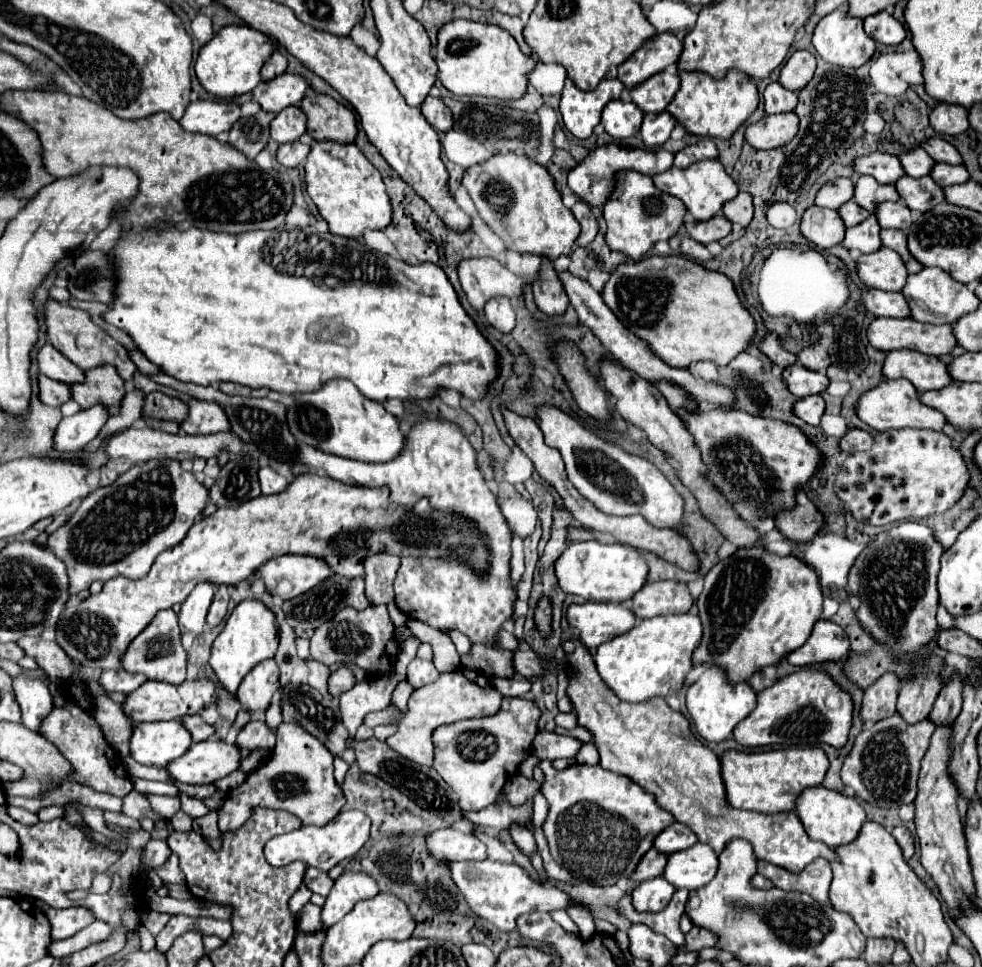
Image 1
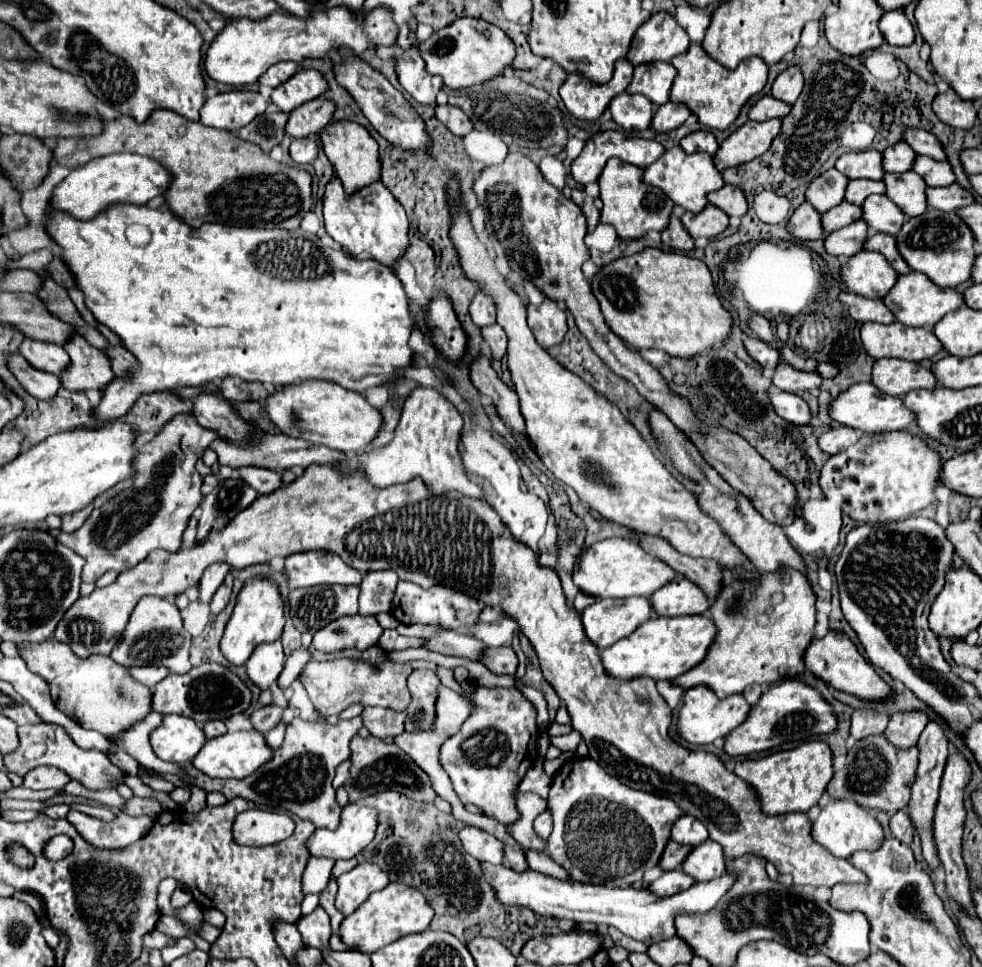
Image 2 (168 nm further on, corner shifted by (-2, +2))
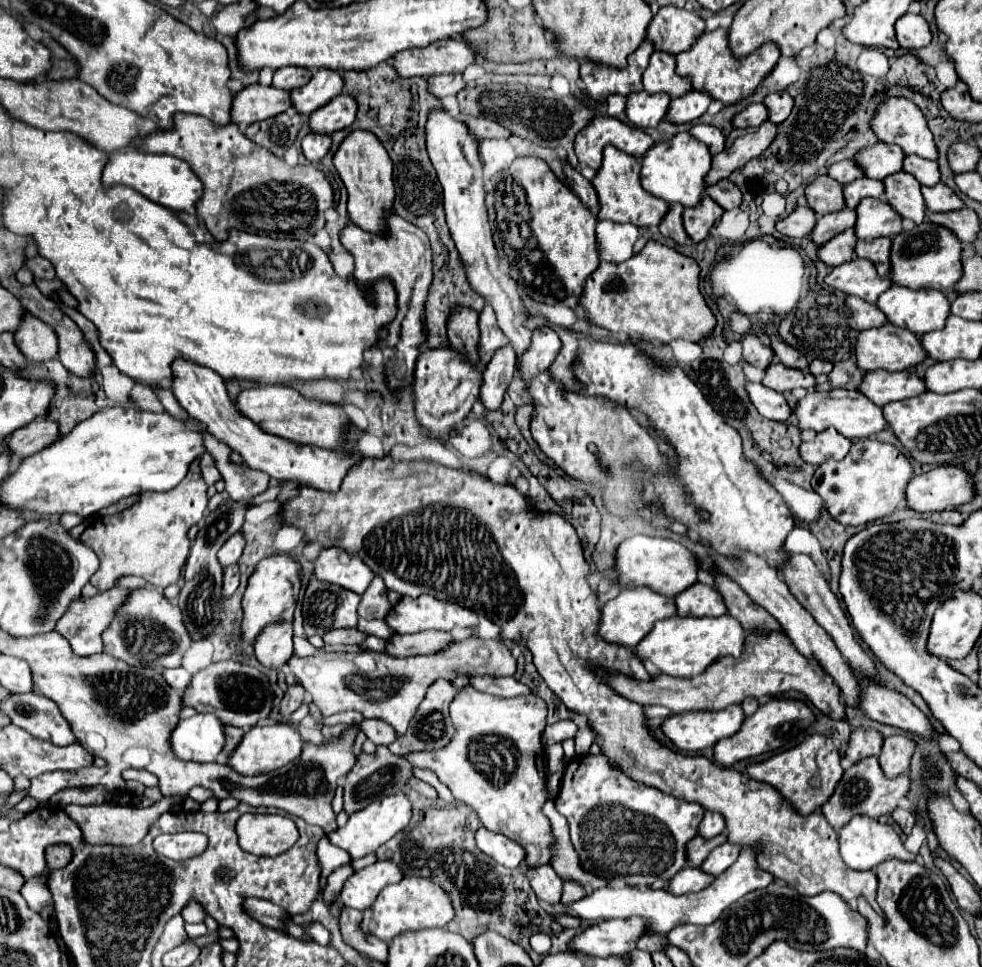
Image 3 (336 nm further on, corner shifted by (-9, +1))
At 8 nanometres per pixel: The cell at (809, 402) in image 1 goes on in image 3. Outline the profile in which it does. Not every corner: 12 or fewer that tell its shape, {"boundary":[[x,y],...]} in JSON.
{"boundary":[[747,383],[757,411],[773,421],[787,421],[791,407],[777,391]]}

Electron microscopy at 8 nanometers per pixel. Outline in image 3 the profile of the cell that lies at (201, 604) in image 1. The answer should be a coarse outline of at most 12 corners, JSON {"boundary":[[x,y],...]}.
{"boundary":[[241,531],[229,537],[219,551],[221,565],[237,563],[245,537]]}

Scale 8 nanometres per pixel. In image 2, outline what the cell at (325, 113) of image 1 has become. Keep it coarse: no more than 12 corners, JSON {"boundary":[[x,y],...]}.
{"boundary":[[350,120],[320,132],[348,194],[380,180],[378,144]]}

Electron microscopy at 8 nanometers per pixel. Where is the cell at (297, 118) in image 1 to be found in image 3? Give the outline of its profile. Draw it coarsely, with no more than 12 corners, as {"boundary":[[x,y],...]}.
{"boundary":[[339,95],[311,115],[311,131],[349,127],[357,113],[351,95]]}

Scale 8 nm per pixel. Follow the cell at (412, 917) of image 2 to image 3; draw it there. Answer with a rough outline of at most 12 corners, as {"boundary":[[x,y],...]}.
{"boundary":[[427,877],[387,885],[363,911],[363,931],[391,943],[445,927],[447,893]]}

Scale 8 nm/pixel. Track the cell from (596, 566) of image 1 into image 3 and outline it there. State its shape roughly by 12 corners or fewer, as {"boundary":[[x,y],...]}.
{"boundary":[[635,535],[617,549],[623,589],[675,597],[701,569],[671,539]]}

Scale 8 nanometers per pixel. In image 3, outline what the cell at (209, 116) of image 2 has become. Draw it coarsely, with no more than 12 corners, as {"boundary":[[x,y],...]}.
{"boundary":[[249,85],[233,99],[233,123],[257,123],[291,107],[291,93]]}

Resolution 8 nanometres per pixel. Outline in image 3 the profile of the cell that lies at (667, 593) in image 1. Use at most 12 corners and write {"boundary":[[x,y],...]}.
{"boundary":[[695,583],[675,597],[677,613],[719,617],[727,605],[715,587]]}

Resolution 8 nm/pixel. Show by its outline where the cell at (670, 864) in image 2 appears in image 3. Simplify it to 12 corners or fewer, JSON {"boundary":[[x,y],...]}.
{"boundary":[[695,837],[687,843],[689,865],[699,867],[705,857],[727,841],[719,837]]}

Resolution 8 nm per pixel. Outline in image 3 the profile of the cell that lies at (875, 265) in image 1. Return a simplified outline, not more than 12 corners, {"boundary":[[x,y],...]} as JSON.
{"boundary":[[859,257],[833,267],[825,283],[869,303],[893,285]]}

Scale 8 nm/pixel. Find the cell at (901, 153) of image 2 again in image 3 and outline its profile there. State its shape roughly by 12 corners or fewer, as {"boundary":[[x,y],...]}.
{"boundary":[[875,143],[853,155],[865,177],[883,181],[903,169],[897,145]]}

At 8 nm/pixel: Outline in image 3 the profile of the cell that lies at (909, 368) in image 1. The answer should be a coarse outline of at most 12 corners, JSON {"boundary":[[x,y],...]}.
{"boundary":[[871,371],[859,393],[883,407],[925,391],[915,371]]}

